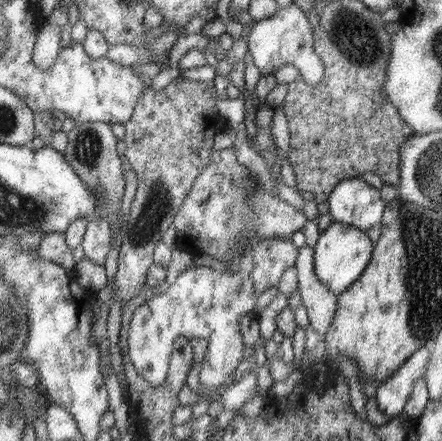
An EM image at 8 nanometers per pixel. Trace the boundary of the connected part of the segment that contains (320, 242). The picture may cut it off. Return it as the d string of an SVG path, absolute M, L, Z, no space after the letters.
M334 221L320 233L313 248L315 274L323 282L323 285L339 295L352 287L363 275L365 268L372 261L371 251L375 250L373 249L373 241L367 237L367 232L359 231L357 226Z

